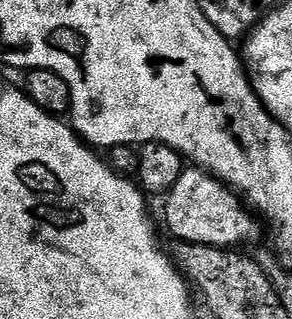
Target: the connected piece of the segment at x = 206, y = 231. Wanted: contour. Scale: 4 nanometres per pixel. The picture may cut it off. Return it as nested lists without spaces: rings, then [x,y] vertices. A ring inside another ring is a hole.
[[[198,167],[184,168],[176,185],[166,194],[165,200],[167,200],[167,229],[175,241],[188,241],[233,250],[247,247],[243,245],[256,244],[254,241],[259,237],[260,222],[252,216],[239,194]]]

